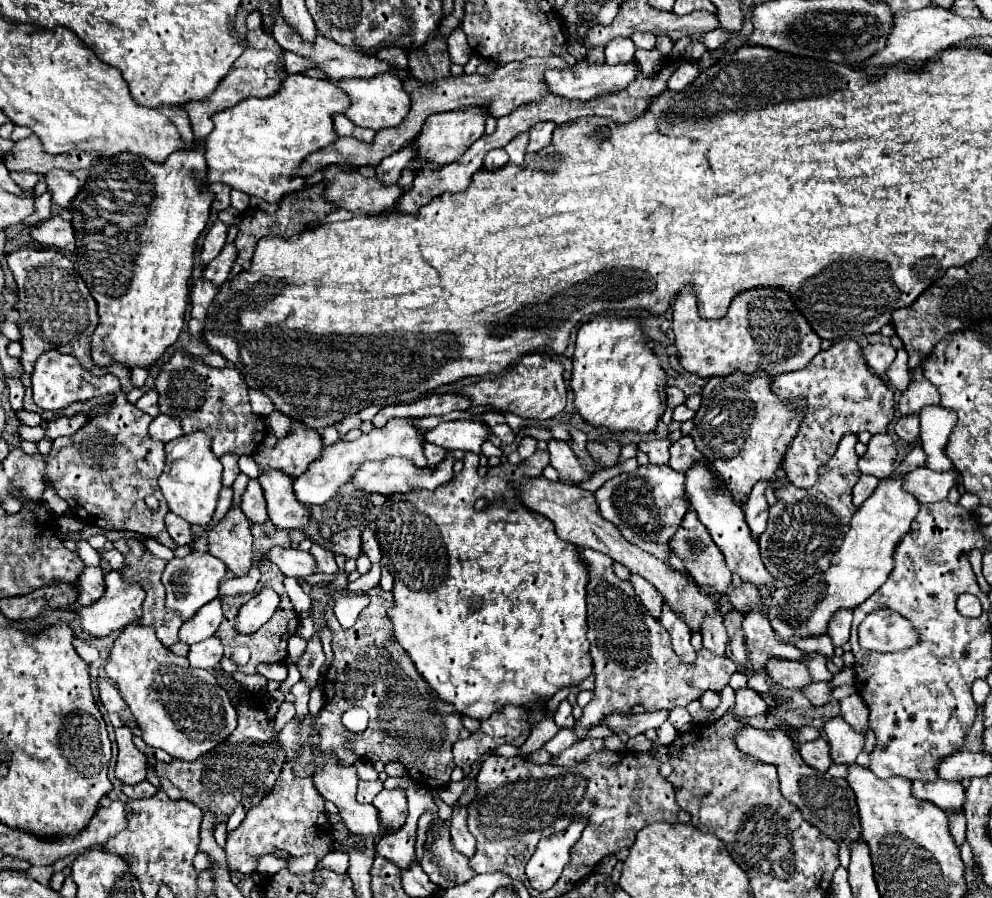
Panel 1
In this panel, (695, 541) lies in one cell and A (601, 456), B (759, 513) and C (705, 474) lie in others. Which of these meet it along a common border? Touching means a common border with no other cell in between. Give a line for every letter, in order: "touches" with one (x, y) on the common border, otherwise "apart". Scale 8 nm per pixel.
A: apart
B: apart
C: touches (712, 539)

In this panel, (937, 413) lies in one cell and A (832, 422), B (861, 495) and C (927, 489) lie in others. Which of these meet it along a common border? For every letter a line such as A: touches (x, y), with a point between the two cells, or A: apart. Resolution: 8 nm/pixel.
A: apart
B: apart
C: touches (939, 470)

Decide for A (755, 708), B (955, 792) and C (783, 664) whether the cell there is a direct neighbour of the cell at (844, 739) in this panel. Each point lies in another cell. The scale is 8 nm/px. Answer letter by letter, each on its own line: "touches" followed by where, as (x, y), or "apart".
A: apart
B: apart
C: apart

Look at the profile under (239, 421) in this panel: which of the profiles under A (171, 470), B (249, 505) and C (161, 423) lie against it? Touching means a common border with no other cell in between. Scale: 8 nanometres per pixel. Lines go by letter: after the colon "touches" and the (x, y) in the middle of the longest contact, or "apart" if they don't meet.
A: touches (211, 440)
B: apart
C: touches (174, 418)

